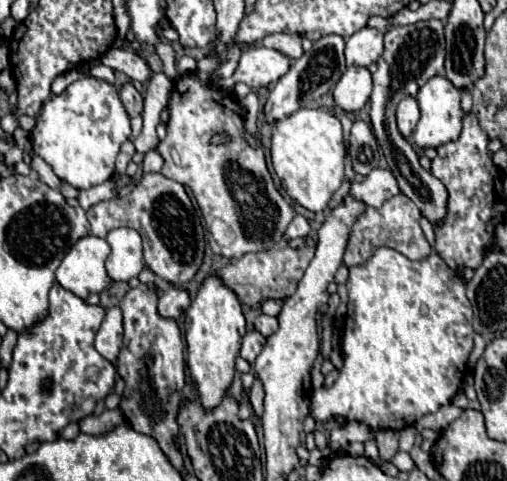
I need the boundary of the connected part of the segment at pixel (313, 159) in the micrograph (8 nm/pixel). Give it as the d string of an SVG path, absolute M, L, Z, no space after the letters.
M299 109L283 123L275 123L273 129L273 145L271 145L271 161L277 177L281 179L287 195L309 211L323 211L333 193L341 187L345 145L343 145L343 129L339 119L325 113L323 109Z

